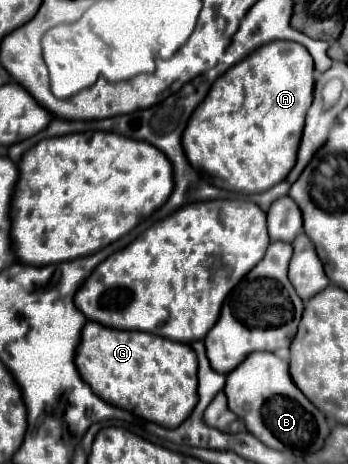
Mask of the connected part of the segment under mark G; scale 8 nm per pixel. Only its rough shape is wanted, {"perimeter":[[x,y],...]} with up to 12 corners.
{"perimeter":[[87,321],[97,397],[169,429],[197,403],[187,343]]}

